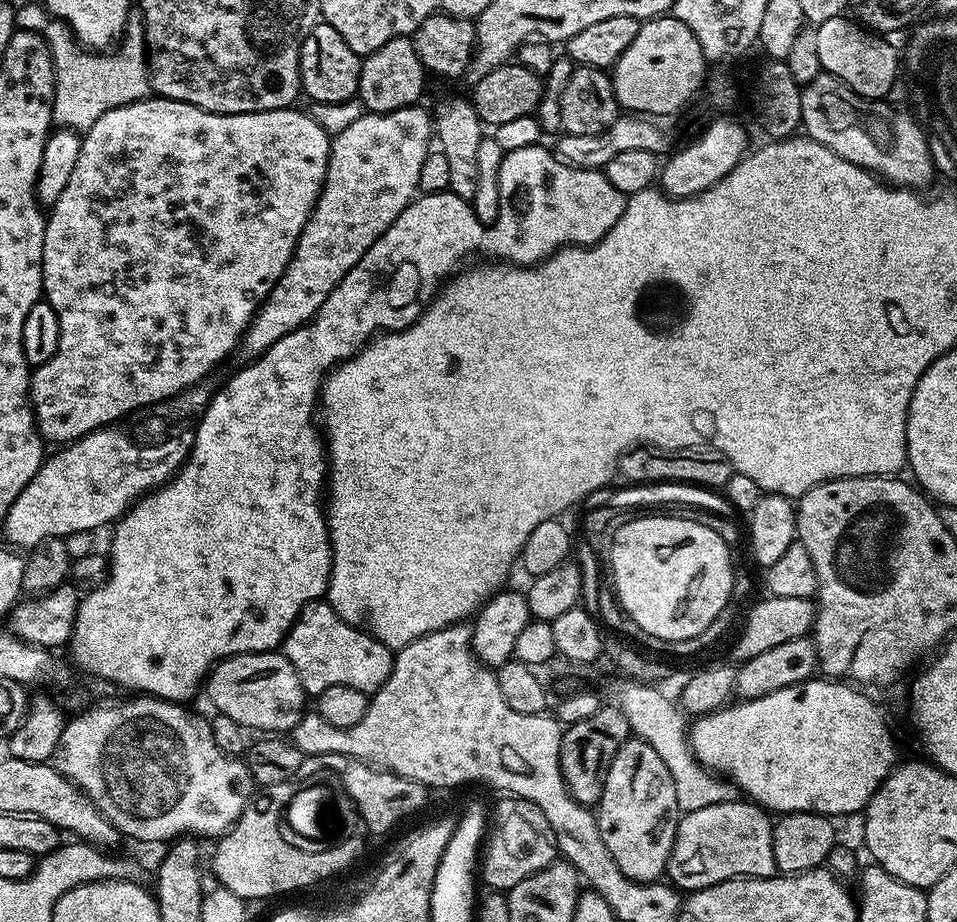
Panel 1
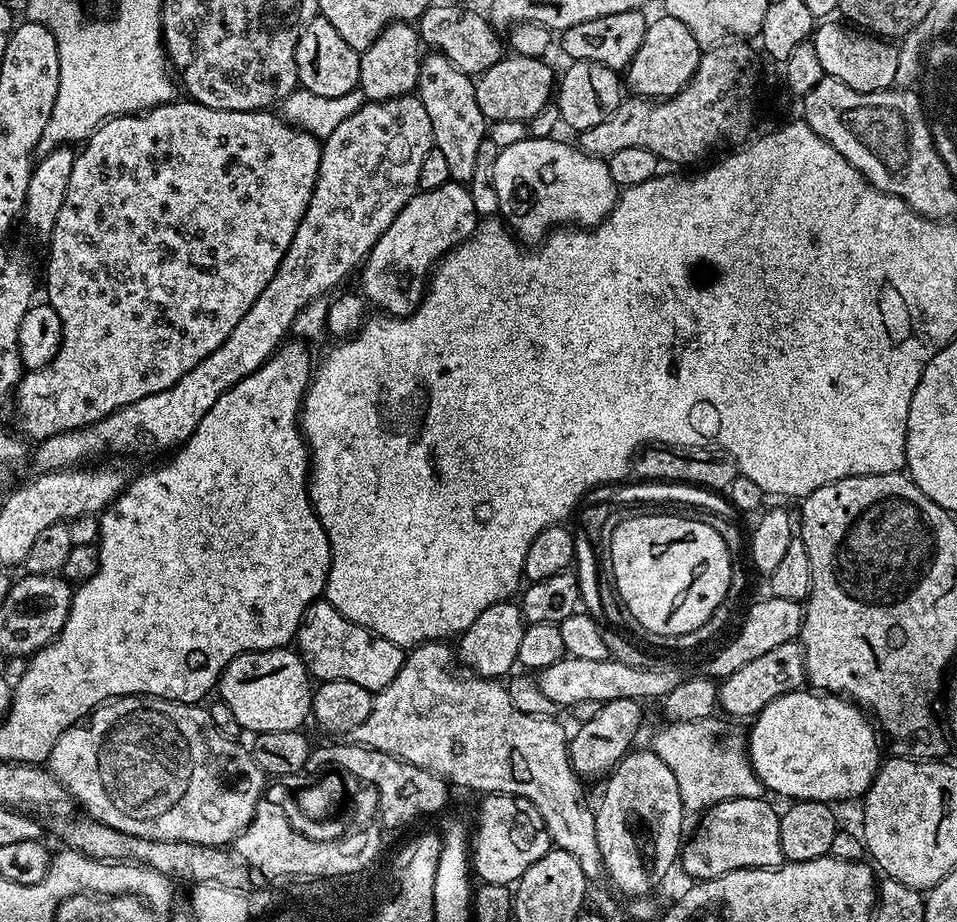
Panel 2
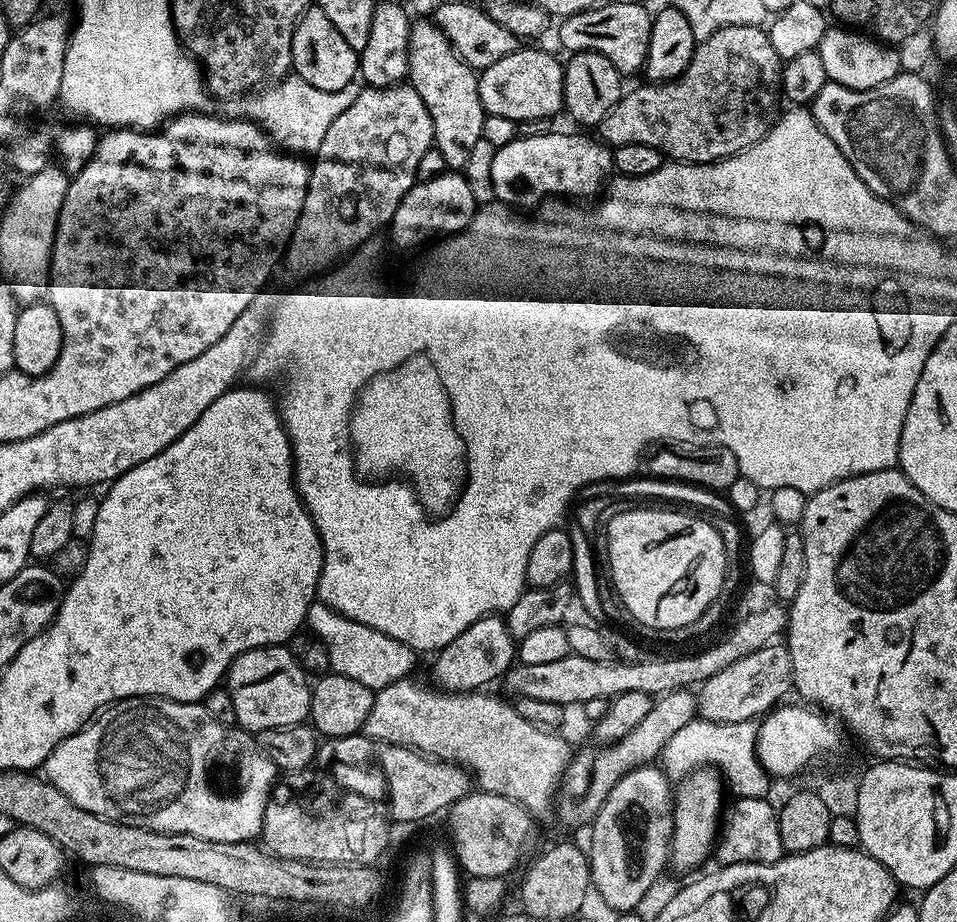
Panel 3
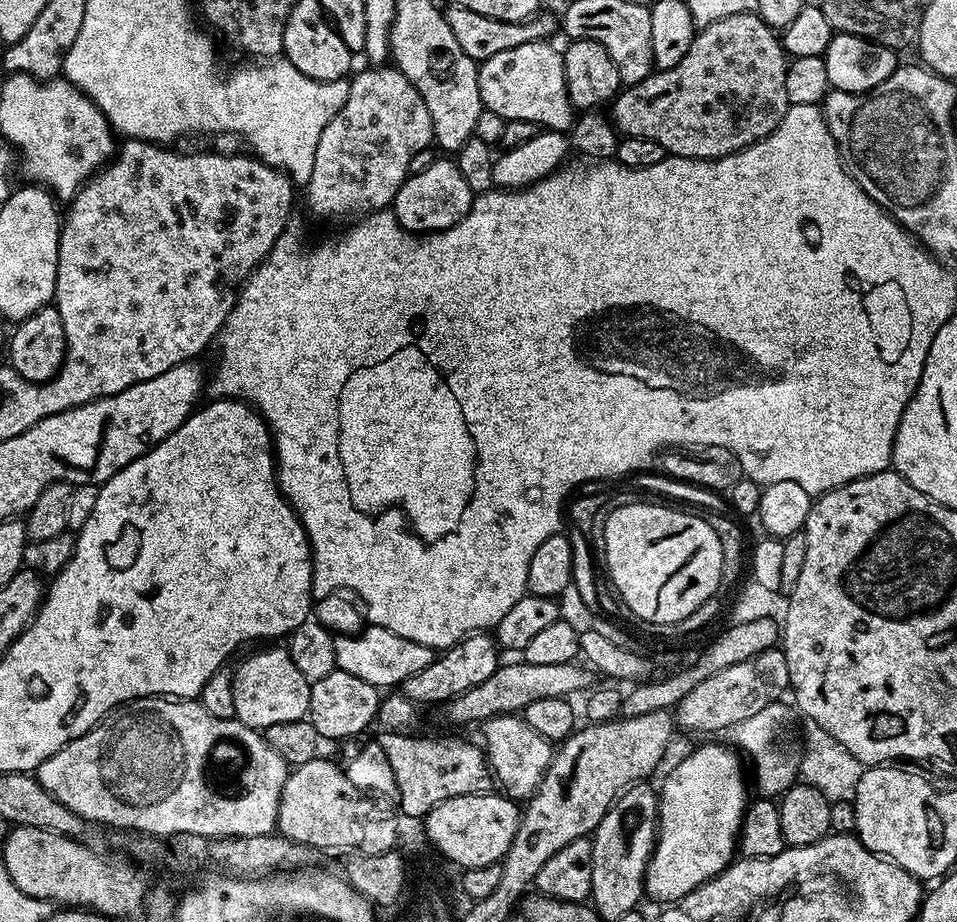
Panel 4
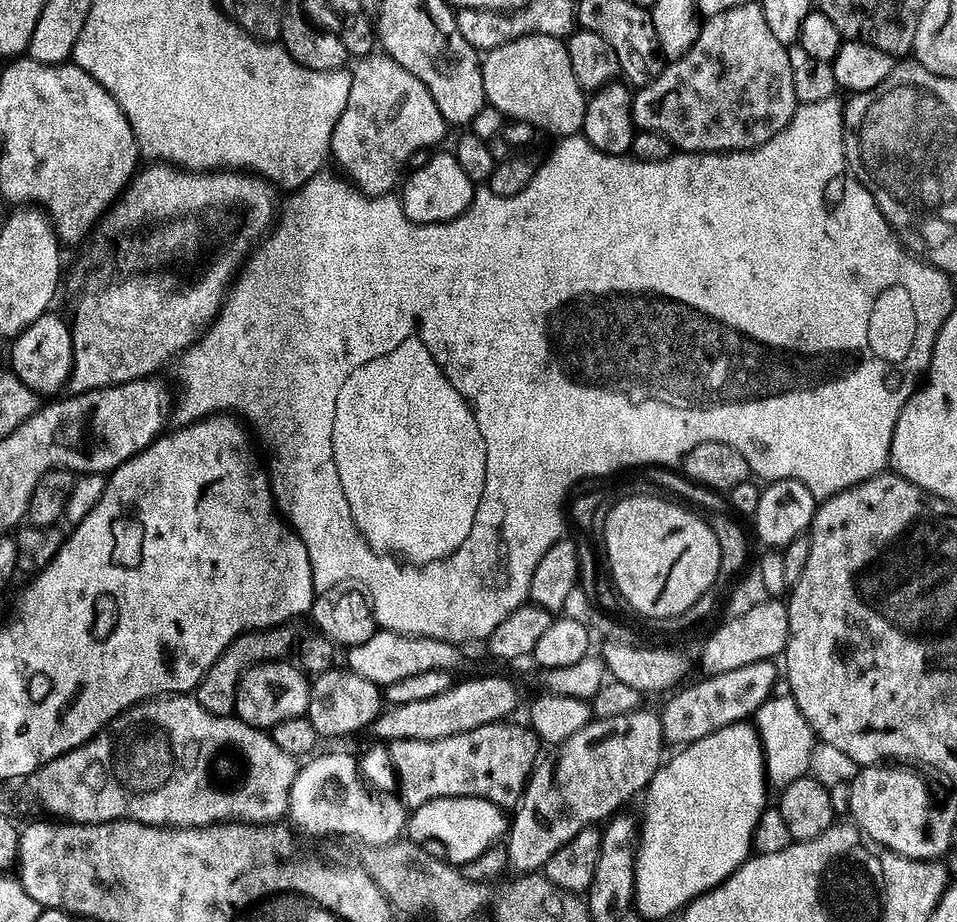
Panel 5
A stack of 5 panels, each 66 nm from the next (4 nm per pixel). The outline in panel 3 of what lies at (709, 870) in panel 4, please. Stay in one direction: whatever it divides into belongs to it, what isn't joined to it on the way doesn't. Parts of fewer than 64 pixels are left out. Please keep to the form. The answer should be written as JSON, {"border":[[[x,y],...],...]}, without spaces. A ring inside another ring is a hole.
{"border":[[[707,767],[696,769],[695,773],[681,779],[674,788],[672,806],[672,854],[671,867],[696,868],[704,859],[711,857],[718,833],[722,827],[722,809],[726,785],[719,772]]]}

